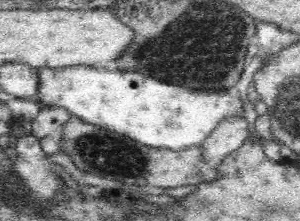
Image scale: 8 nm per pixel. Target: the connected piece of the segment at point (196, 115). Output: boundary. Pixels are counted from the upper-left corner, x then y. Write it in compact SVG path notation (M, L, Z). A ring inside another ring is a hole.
M96 66L38 68L38 98L42 104L66 109L70 116L90 125L120 133L154 149L182 150L203 142L225 118L243 112L235 90L196 92L158 82L144 74L122 70L96 70Z

